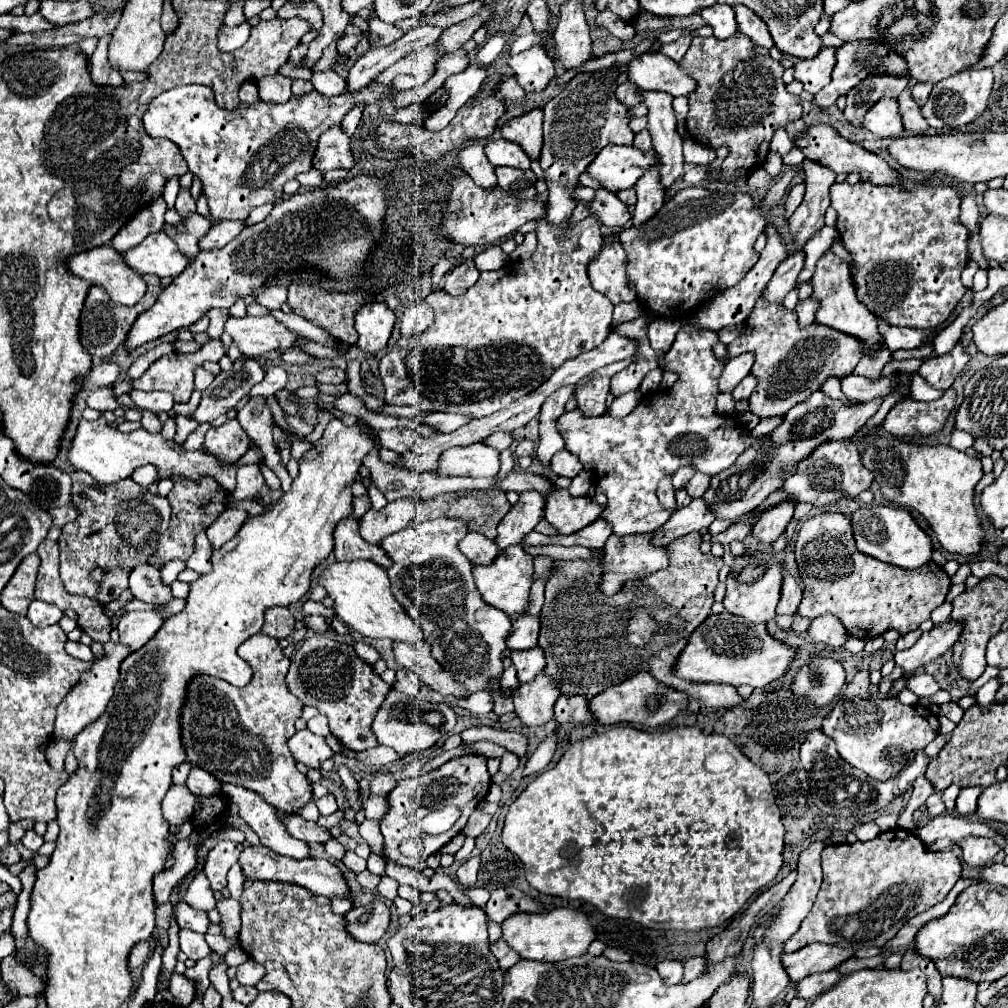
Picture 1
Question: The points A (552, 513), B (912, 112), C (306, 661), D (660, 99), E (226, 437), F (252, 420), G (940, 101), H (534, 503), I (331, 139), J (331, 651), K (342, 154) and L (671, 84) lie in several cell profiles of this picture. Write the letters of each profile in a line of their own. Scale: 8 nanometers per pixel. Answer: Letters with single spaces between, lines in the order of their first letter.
A
B
C J
D
E
F
G
H
I K
L

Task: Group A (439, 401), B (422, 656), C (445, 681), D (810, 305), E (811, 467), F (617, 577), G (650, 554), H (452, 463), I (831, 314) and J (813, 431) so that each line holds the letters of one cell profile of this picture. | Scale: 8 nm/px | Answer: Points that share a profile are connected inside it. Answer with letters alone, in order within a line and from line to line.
A
B C
D
E
F G
H
I
J

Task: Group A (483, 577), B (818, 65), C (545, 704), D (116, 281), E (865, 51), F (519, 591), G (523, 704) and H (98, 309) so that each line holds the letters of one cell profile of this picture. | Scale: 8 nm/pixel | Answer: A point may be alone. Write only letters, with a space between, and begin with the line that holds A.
A F
B
C G
D
E
H

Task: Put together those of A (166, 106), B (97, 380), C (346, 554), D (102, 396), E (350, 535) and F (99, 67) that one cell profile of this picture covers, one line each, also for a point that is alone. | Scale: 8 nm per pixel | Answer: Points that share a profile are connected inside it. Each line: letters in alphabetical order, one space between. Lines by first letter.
A
B
C E
D
F

